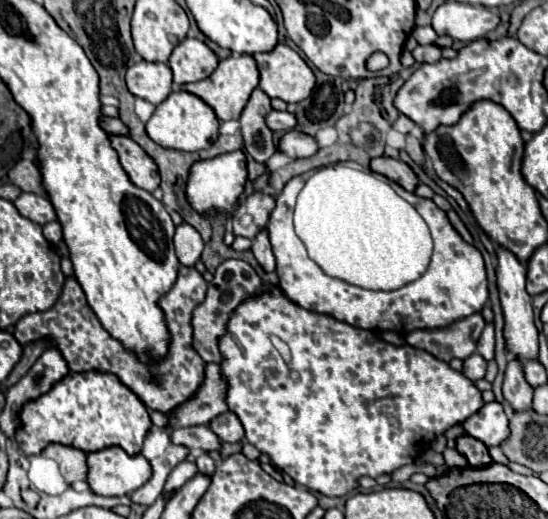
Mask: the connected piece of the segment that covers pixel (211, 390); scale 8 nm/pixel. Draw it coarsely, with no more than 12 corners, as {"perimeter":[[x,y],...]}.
{"perimeter":[[204,366],[204,384],[168,428],[208,424],[226,406],[220,366]]}

